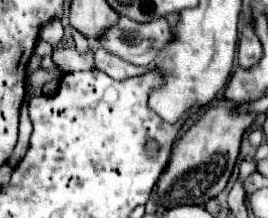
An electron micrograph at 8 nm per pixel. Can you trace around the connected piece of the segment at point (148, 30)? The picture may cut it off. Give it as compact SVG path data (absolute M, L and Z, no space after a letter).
M119 16L111 30L97 38L97 46L137 66L149 66L155 54L171 40L171 26L165 18L141 24Z

